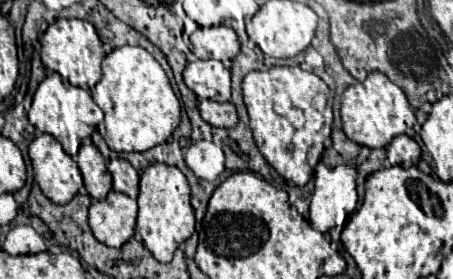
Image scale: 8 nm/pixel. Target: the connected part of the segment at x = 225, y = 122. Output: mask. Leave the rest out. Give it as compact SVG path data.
M202 100L200 102L200 116L216 128L232 128L238 122L236 108L232 102L214 102L214 100Z

